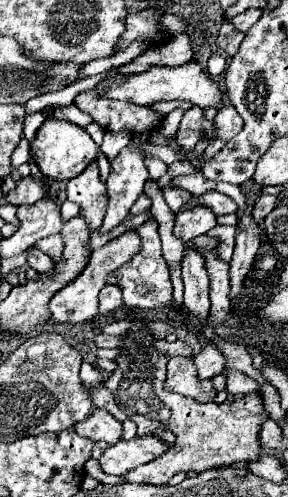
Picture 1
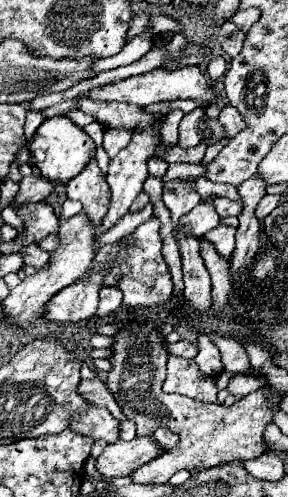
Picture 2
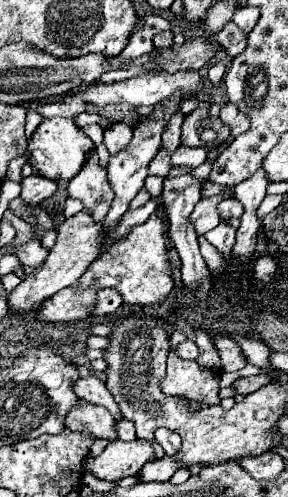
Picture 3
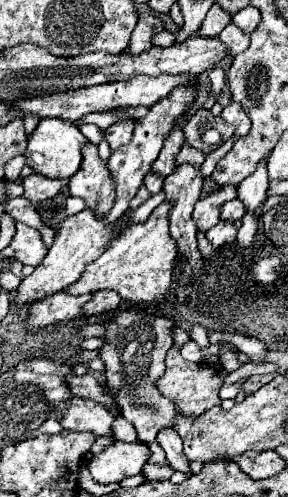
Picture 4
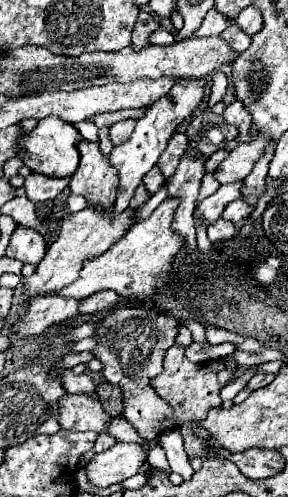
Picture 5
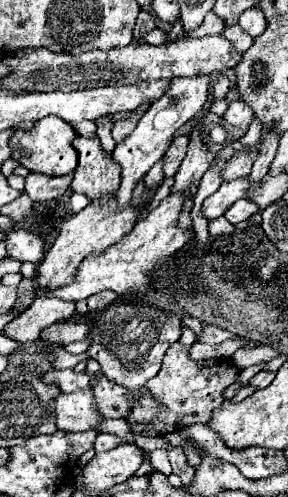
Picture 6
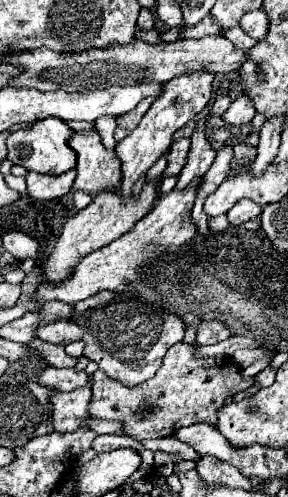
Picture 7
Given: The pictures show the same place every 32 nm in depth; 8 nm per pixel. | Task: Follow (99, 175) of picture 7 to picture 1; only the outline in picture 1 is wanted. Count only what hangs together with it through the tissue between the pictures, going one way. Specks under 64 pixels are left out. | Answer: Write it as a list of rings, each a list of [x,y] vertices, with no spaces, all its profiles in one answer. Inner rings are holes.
[[[92,162],[80,176],[72,178],[66,186],[70,202],[80,204],[80,216],[88,220],[88,228],[98,230],[106,214],[106,184],[98,176],[98,164]]]

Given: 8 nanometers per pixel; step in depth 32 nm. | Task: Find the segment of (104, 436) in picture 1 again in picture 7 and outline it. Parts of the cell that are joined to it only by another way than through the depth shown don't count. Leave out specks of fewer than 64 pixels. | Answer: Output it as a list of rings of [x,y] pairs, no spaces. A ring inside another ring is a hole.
[[[90,386],[76,388],[72,392],[56,392],[50,398],[50,402],[54,404],[54,428],[58,432],[76,432],[80,428],[88,428],[88,420],[92,420],[88,412],[90,398]]]

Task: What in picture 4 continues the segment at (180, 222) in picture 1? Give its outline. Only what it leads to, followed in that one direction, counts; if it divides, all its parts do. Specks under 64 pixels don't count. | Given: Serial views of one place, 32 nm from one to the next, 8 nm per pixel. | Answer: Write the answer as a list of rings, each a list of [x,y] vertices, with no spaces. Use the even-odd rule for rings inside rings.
[[[222,186],[218,192],[198,200],[192,212],[192,220],[196,222],[198,232],[208,232],[210,228],[214,228],[220,220],[220,206],[234,198],[236,198],[236,186]]]

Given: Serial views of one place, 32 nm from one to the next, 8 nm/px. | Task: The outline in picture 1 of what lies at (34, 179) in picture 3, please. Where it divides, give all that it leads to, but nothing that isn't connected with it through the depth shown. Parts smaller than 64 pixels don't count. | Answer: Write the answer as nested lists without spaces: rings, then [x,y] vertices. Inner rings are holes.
[[[22,178],[16,182],[16,188],[10,190],[4,198],[14,204],[14,206],[20,206],[20,204],[34,204],[36,200],[40,200],[44,196],[44,190],[42,190],[42,184],[34,182],[34,178]]]

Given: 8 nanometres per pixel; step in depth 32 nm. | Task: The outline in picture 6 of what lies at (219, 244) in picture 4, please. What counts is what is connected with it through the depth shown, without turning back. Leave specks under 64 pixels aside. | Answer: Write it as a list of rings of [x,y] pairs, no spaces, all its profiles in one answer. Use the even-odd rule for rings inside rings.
[[[220,216],[220,218],[216,218],[216,220],[210,222],[208,230],[210,230],[210,238],[214,240],[214,238],[218,238],[218,236],[232,236],[236,228],[232,226],[224,216]]]

